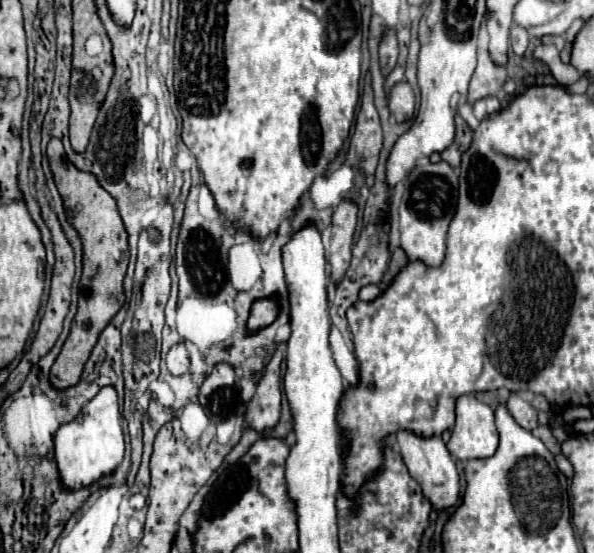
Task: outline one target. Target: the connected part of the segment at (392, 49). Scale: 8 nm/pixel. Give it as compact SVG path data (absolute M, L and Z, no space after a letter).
M387 30L385 38L383 38L381 44L379 44L379 62L381 62L381 74L383 74L383 78L395 68L397 56L399 56L397 36L395 36L395 32Z

